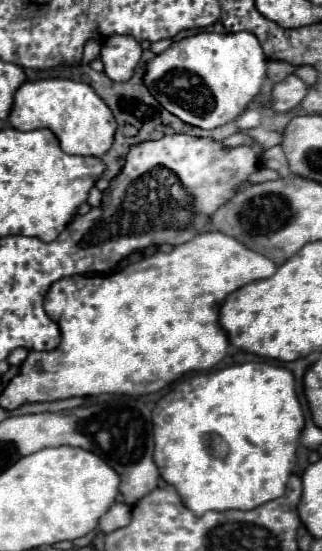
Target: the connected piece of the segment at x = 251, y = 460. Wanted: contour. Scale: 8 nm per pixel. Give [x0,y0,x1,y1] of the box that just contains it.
[152,363,303,517]

